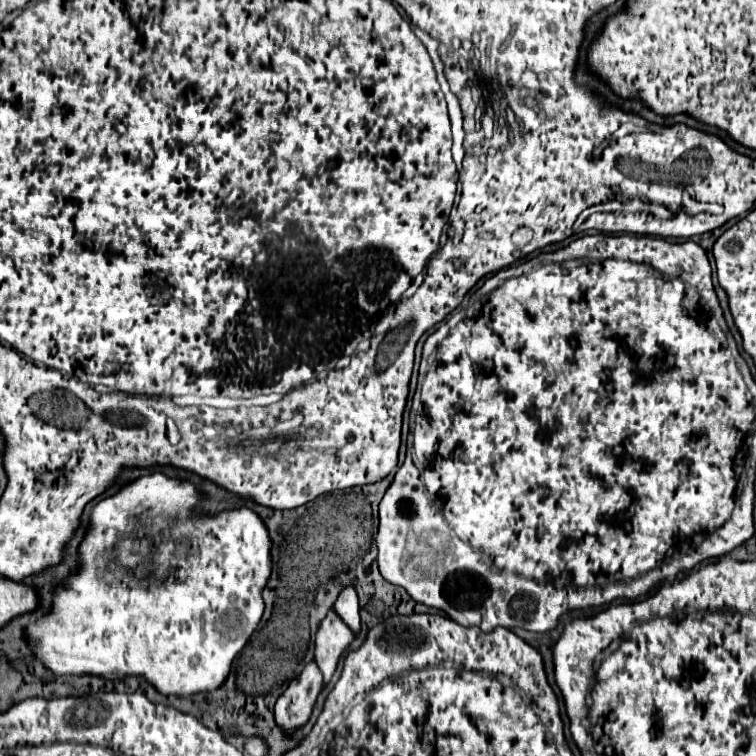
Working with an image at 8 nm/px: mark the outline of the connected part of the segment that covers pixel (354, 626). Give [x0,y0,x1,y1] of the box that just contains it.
[334,587,360,635]

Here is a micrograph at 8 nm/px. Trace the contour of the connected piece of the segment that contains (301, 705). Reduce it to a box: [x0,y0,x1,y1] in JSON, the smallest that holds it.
[274,663,322,733]

